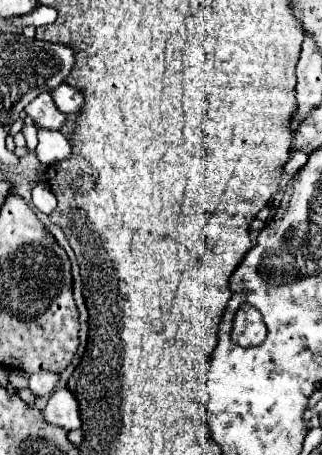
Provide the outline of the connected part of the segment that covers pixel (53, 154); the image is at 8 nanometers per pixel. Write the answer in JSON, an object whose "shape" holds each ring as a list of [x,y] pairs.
{"shape":[[[41,129],[37,133],[37,137],[39,137],[37,159],[43,165],[47,165],[47,167],[67,159],[73,153],[73,147],[71,147],[69,139],[65,135],[61,135],[59,131],[45,131],[45,129]]]}

